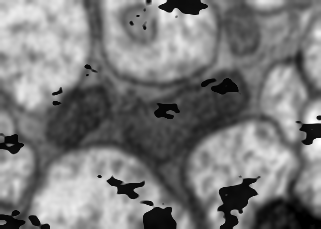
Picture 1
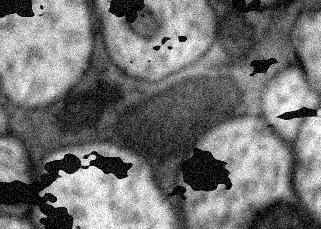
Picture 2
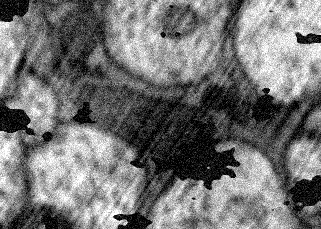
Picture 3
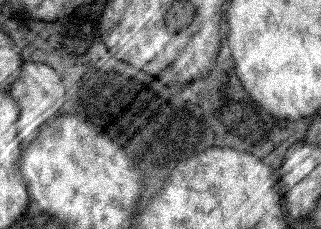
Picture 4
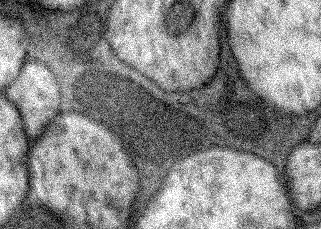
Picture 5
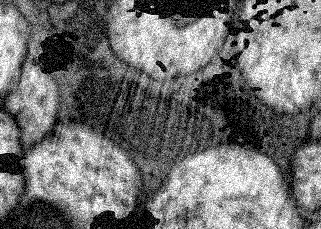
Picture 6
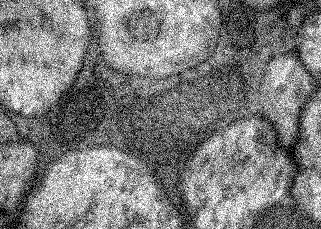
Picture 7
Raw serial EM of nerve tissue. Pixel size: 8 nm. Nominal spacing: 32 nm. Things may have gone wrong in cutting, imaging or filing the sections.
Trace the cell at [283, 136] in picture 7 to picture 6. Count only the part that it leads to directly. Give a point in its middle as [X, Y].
[34, 105]

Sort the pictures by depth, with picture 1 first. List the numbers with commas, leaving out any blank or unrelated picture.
1, 7, 4, 5, 2, 6, 3

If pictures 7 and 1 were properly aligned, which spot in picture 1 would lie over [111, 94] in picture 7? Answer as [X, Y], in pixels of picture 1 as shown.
[115, 99]

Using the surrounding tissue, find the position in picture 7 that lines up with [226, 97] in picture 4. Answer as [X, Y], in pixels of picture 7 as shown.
[92, 86]

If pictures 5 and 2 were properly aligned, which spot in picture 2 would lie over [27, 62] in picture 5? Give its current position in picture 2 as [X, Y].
[297, 65]

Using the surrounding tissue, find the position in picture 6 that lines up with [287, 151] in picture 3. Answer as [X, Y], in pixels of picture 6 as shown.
[294, 155]

